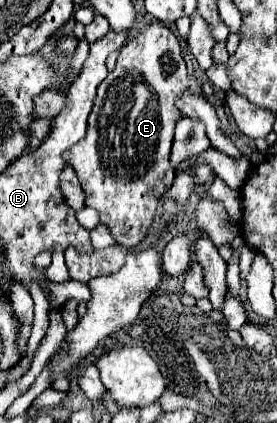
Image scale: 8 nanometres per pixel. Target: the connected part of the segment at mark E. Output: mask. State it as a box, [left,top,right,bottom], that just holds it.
[66,22,188,248]

